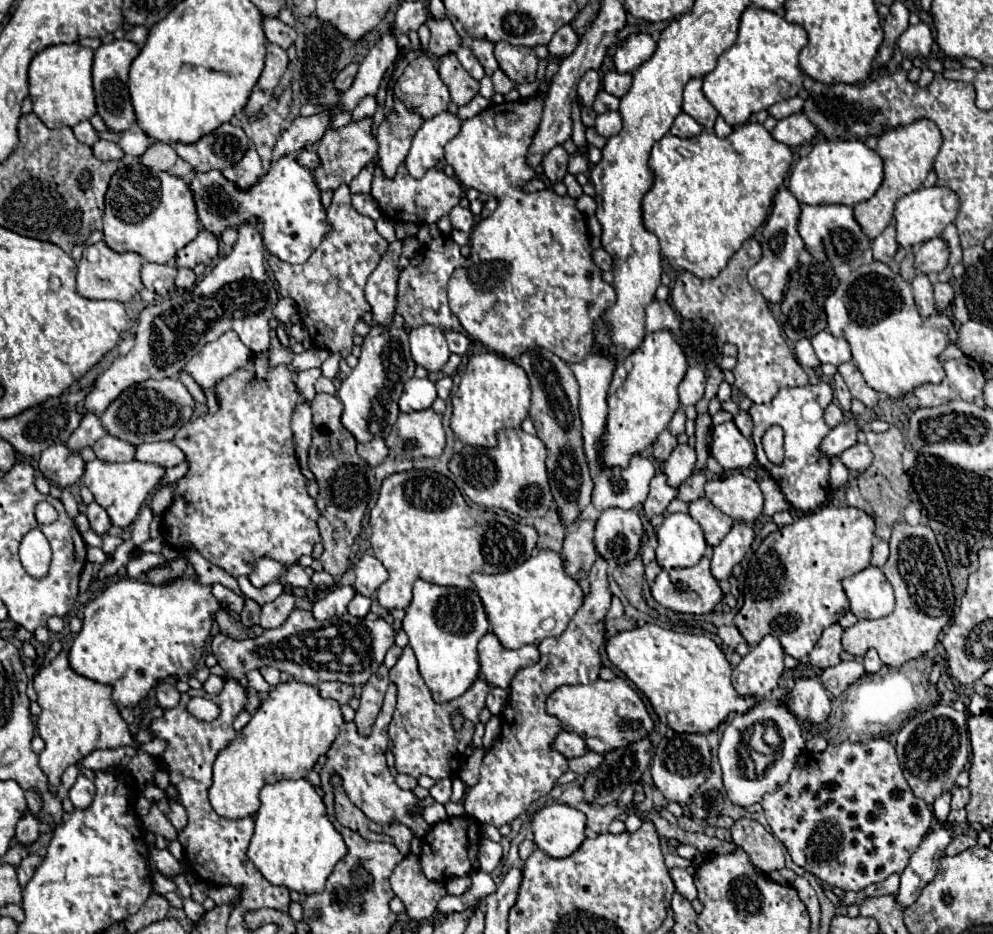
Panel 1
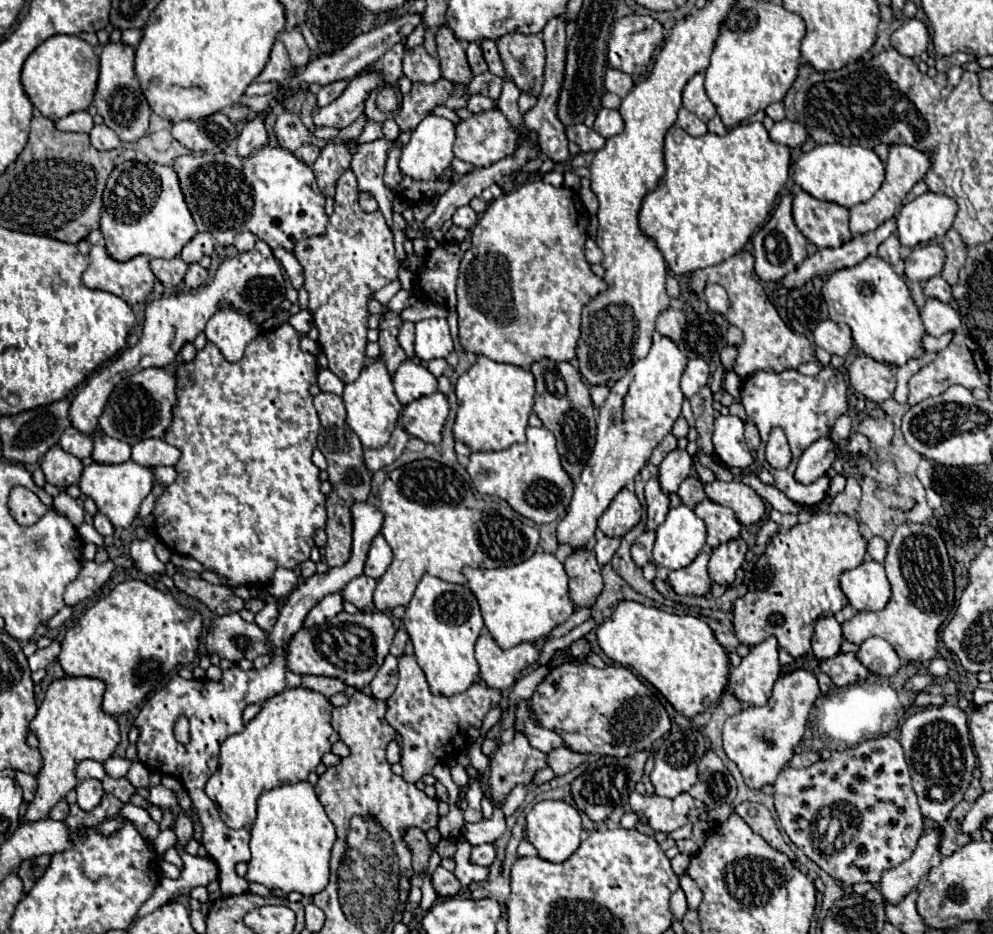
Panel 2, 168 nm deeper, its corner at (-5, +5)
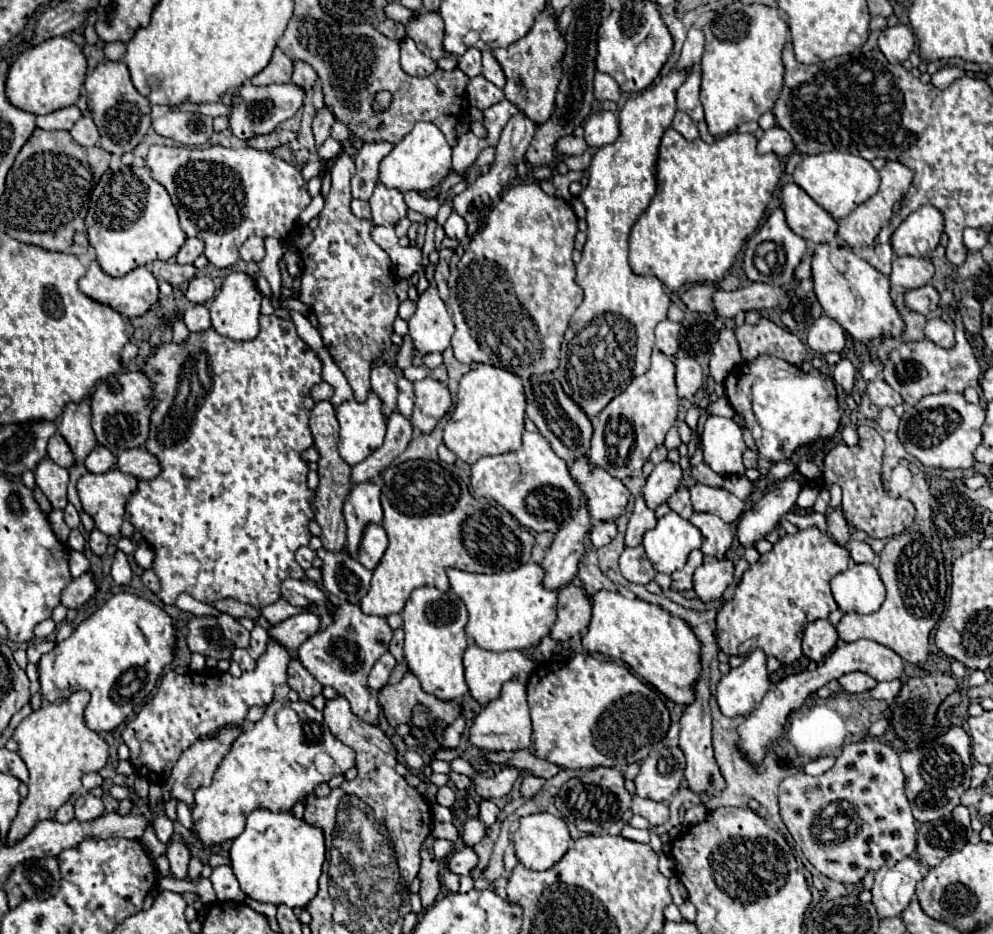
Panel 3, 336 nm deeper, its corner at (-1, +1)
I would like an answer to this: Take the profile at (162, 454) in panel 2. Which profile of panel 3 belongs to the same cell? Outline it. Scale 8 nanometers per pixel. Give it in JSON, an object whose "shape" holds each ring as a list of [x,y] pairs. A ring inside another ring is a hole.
{"shape":[[[144,447],[128,449],[116,455],[116,469],[128,473],[136,479],[154,479],[160,475],[160,463],[154,455],[144,451]]]}

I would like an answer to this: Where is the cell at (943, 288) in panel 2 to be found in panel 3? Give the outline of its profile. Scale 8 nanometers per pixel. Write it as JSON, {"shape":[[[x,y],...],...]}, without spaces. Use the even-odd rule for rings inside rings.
{"shape":[[[924,285],[920,289],[910,289],[904,293],[904,303],[910,311],[916,311],[916,313],[922,313],[922,315],[928,315],[932,311],[938,309],[938,303],[940,303],[940,295],[938,291],[932,287],[932,285]]]}

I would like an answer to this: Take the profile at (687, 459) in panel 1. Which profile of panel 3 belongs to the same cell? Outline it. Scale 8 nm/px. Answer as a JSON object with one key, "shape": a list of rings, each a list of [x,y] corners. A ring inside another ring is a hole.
{"shape":[[[672,461],[658,463],[650,473],[650,477],[646,479],[646,485],[642,491],[646,505],[650,509],[656,509],[658,505],[662,505],[678,489],[680,479],[682,479],[682,469],[678,463],[672,463]]]}

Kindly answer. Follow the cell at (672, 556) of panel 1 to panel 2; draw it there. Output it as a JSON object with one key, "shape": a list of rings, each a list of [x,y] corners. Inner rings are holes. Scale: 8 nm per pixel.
{"shape":[[[686,505],[670,509],[666,521],[656,529],[654,561],[666,569],[690,565],[706,543],[704,521]]]}

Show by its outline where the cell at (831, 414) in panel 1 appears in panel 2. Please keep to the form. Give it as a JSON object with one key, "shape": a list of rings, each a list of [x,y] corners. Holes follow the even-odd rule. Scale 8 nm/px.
{"shape":[[[842,413],[836,419],[836,423],[830,431],[830,437],[832,437],[834,443],[844,443],[848,439],[848,435],[850,435],[850,417],[848,417],[848,413]]]}

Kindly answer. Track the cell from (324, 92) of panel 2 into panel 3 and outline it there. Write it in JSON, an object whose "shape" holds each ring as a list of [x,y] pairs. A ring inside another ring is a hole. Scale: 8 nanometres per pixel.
{"shape":[[[322,107],[322,109],[316,113],[314,123],[312,123],[316,147],[320,147],[320,145],[330,137],[330,127],[332,127],[332,123],[334,123],[332,111],[328,111],[328,107]]]}

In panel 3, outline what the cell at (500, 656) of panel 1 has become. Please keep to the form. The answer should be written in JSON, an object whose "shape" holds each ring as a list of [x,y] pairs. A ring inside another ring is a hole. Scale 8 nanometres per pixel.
{"shape":[[[470,645],[464,653],[464,677],[466,677],[466,685],[470,689],[472,699],[476,699],[480,705],[488,705],[490,701],[500,697],[500,689],[506,681],[516,679],[520,683],[528,681],[530,671],[534,671],[534,663],[524,657],[520,651],[504,651],[504,653],[492,653],[486,649],[480,649],[476,645]]]}

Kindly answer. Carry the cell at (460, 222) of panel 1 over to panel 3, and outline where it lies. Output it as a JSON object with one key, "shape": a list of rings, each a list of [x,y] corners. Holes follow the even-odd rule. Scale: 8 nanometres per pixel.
{"shape":[[[452,211],[450,217],[446,219],[446,223],[444,223],[444,233],[446,233],[446,237],[456,239],[456,241],[466,241],[466,239],[468,239],[466,223],[464,223],[464,219],[460,219],[460,215],[456,215],[456,211]]]}

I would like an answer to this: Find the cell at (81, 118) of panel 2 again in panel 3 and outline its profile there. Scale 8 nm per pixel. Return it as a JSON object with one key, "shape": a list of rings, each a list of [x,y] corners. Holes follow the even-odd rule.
{"shape":[[[70,105],[70,107],[64,107],[64,109],[58,109],[58,111],[52,111],[48,115],[38,115],[36,123],[40,129],[46,129],[46,131],[54,131],[54,129],[70,129],[72,123],[76,123],[76,119],[80,119],[80,109],[76,105]]]}

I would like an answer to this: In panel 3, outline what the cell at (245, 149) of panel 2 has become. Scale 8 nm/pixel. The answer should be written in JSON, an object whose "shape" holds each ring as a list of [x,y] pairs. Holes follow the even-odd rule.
{"shape":[[[244,83],[232,101],[232,111],[228,115],[230,129],[238,139],[250,139],[252,135],[262,135],[268,131],[274,131],[282,121],[290,119],[304,101],[304,91],[300,87],[286,83],[286,85],[266,85],[266,87],[254,87],[252,83]]]}

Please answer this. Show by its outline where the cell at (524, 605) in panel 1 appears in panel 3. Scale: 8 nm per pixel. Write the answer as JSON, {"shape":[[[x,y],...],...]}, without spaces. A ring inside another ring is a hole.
{"shape":[[[532,561],[520,565],[514,571],[502,571],[494,575],[468,573],[460,569],[448,569],[452,591],[464,601],[468,611],[466,635],[486,651],[508,651],[536,647],[542,637],[548,635],[556,621],[556,591],[542,587],[544,569]]]}

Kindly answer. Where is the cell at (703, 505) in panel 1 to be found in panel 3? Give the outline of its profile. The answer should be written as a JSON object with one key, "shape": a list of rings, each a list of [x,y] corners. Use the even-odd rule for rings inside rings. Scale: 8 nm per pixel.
{"shape":[[[694,513],[690,517],[690,523],[694,527],[700,529],[704,543],[702,543],[702,553],[716,557],[716,559],[724,559],[728,547],[732,545],[732,529],[730,525],[726,525],[720,517],[710,515],[710,513]]]}

